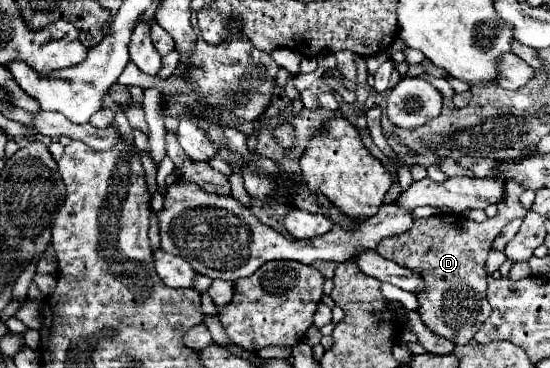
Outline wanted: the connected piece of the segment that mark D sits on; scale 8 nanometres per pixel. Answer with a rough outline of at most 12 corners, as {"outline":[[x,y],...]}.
{"outline":[[505,184],[499,214],[417,218],[377,252],[417,272],[419,316],[467,344],[489,318],[491,242],[527,210]]}

